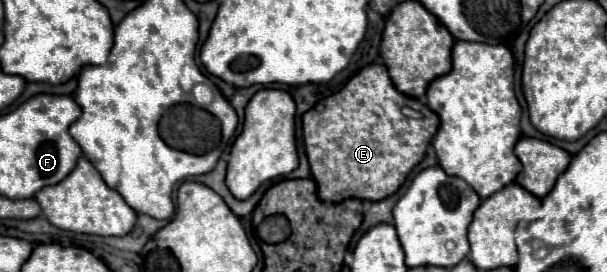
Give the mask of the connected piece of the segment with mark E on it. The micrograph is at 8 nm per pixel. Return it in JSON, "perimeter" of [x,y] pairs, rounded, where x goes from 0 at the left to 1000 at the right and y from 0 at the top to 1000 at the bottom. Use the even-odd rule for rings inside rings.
{"perimeter":[[[605,239],[585,283],[578,283],[575,305],[558,342],[526,371],[516,401],[509,401],[499,423],[499,526],[502,526],[516,665],[522,673],[526,724],[532,739],[558,746],[578,724],[628,739],[647,717],[667,673],[674,629],[684,607],[690,607],[694,585],[700,577],[703,533],[720,489],[720,467],[723,467],[723,430],[687,364],[657,349],[657,335],[651,335],[651,313],[644,305],[644,283],[631,239]],[[664,393],[677,393],[690,408],[697,430],[671,438],[661,415]]]}

